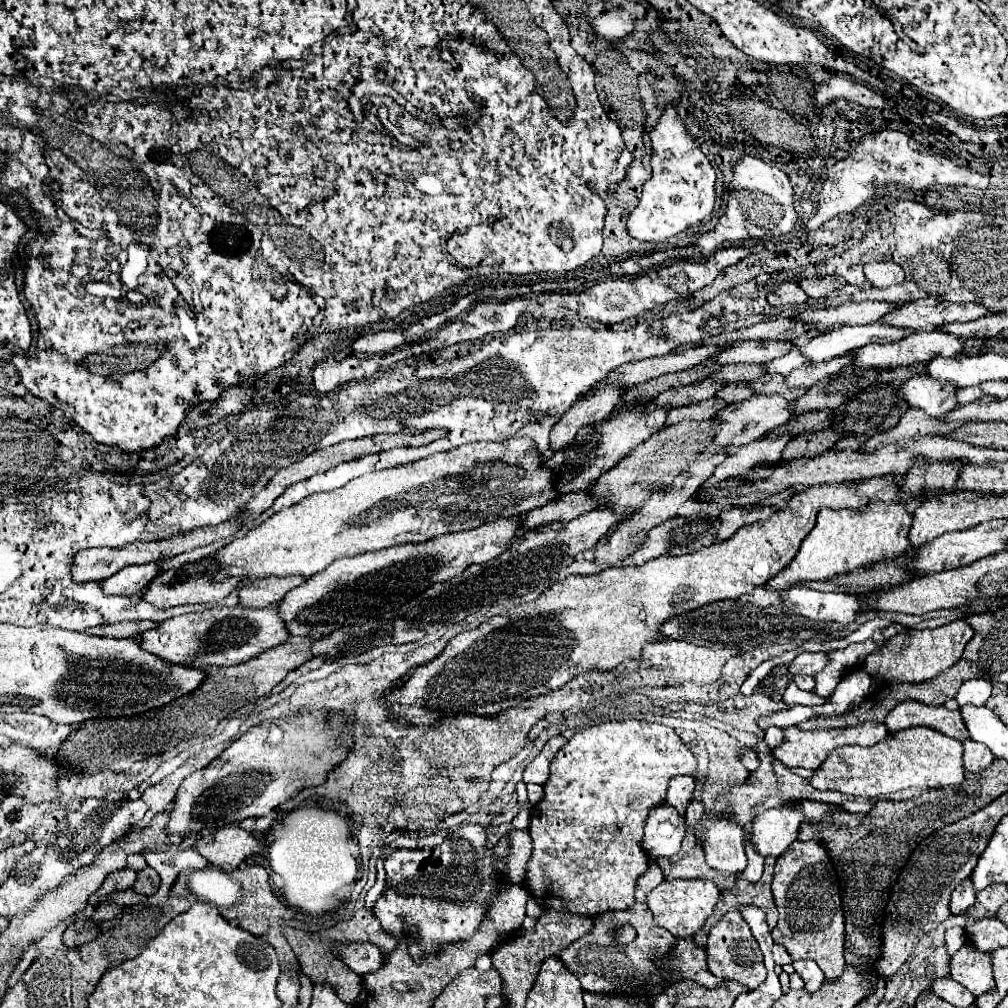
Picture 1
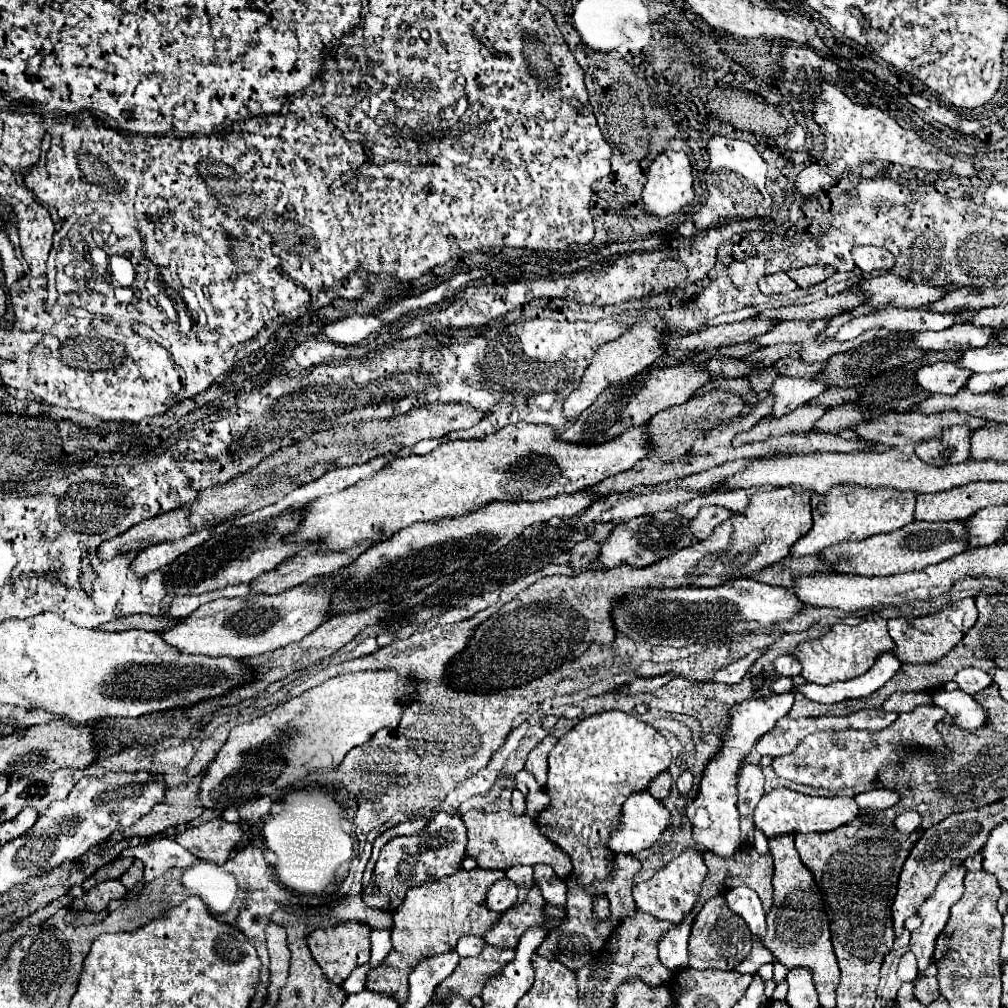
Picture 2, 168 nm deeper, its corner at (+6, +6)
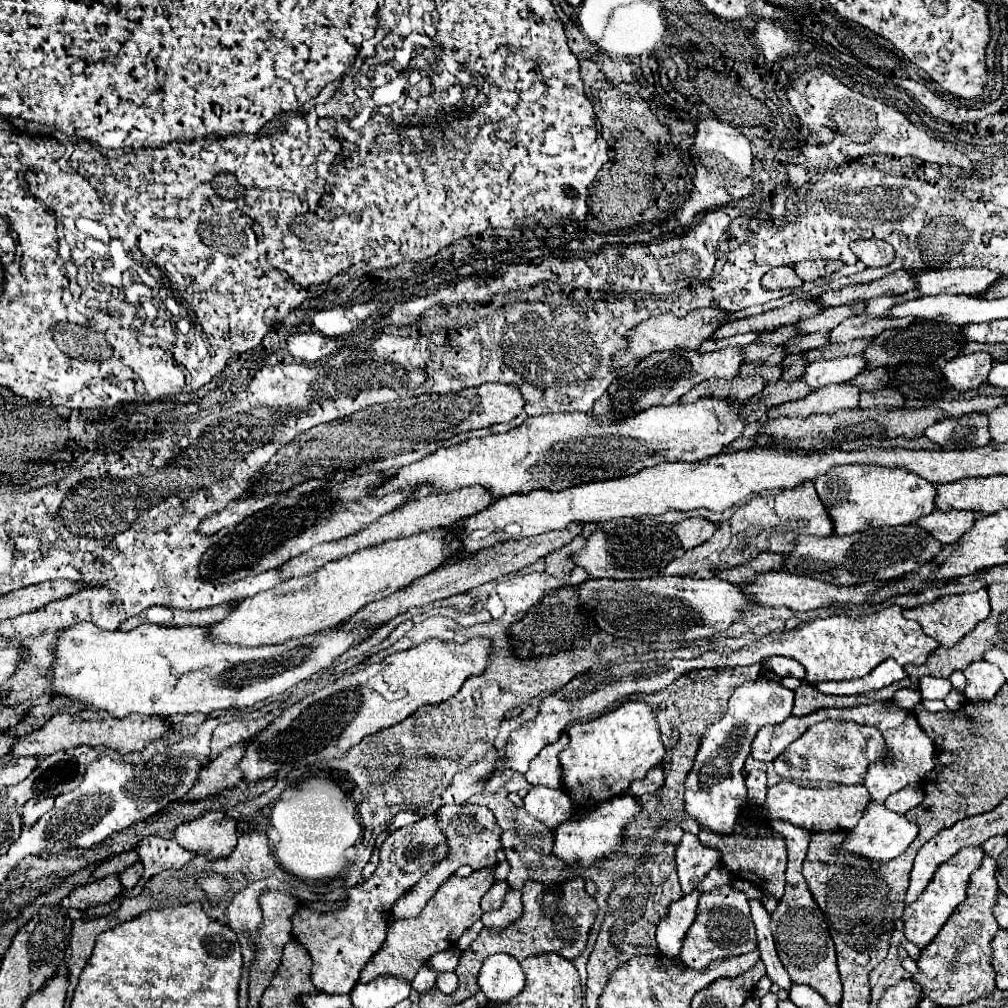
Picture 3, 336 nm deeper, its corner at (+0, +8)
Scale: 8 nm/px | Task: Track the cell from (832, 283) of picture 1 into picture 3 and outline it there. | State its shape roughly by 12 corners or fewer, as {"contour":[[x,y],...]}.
{"contour":[[799,262],[793,266],[803,282],[833,274],[843,262]]}

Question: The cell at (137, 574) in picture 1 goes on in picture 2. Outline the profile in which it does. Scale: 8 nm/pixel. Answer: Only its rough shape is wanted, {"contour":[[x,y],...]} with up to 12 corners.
{"contour":[[207,530],[153,544],[135,558],[137,574],[167,566],[199,546]]}

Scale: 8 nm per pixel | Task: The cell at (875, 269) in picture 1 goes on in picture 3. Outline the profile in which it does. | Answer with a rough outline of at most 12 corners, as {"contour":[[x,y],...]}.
{"contour":[[881,240],[851,242],[851,250],[867,268],[895,260],[891,244]]}

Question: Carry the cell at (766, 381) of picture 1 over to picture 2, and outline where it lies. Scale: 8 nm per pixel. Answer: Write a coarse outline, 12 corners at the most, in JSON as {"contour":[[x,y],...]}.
{"contour":[[785,356],[773,368],[781,376],[819,374],[827,362],[803,362]]}

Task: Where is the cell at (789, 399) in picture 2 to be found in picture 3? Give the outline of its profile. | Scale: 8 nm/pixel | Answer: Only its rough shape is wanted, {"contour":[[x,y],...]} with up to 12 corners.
{"contour":[[861,354],[813,362],[801,380],[815,392],[849,382],[865,368]]}

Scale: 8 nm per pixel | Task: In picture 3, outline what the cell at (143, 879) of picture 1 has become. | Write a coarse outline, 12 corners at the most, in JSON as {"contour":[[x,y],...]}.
{"contour":[[135,862],[119,878],[127,890],[139,882],[143,864]]}

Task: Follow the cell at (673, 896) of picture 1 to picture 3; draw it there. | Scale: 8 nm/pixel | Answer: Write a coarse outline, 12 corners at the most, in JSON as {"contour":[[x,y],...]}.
{"contour":[[685,834],[677,846],[683,896],[719,864],[717,850]]}

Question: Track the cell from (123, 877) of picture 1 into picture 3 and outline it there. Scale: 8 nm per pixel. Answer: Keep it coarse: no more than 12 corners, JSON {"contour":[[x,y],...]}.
{"contour":[[135,850],[101,862],[91,876],[121,874],[139,860]]}

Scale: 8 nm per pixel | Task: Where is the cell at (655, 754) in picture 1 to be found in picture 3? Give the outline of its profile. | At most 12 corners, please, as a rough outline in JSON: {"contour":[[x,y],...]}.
{"contour":[[653,710],[573,724],[561,786],[579,812],[625,794],[667,752]]}

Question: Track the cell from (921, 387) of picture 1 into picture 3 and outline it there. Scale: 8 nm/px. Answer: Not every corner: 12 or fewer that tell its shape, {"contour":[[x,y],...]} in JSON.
{"contour":[[989,354],[949,360],[941,374],[955,390],[971,390],[987,380]]}

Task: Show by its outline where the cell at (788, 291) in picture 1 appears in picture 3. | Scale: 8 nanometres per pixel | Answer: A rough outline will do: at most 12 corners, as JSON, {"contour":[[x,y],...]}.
{"contour":[[791,266],[769,270],[761,286],[765,290],[799,288],[803,280]]}

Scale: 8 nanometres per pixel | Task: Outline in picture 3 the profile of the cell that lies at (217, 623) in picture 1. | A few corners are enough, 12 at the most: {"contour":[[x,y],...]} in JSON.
{"contour":[[387,540],[237,602],[209,638],[257,648],[335,628],[461,548]]}

